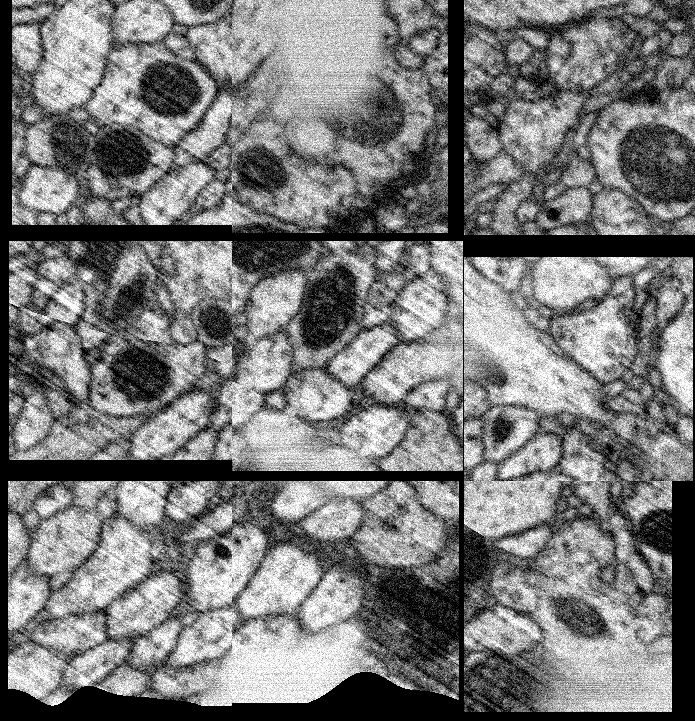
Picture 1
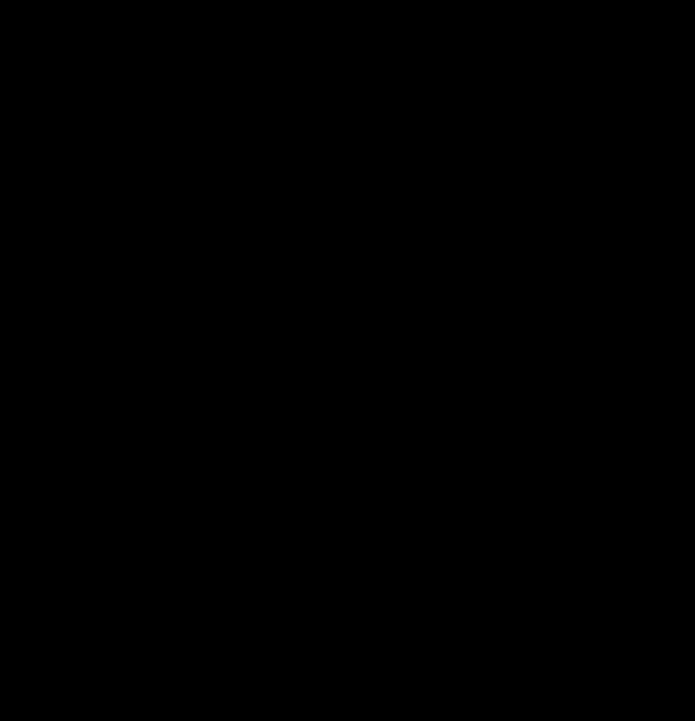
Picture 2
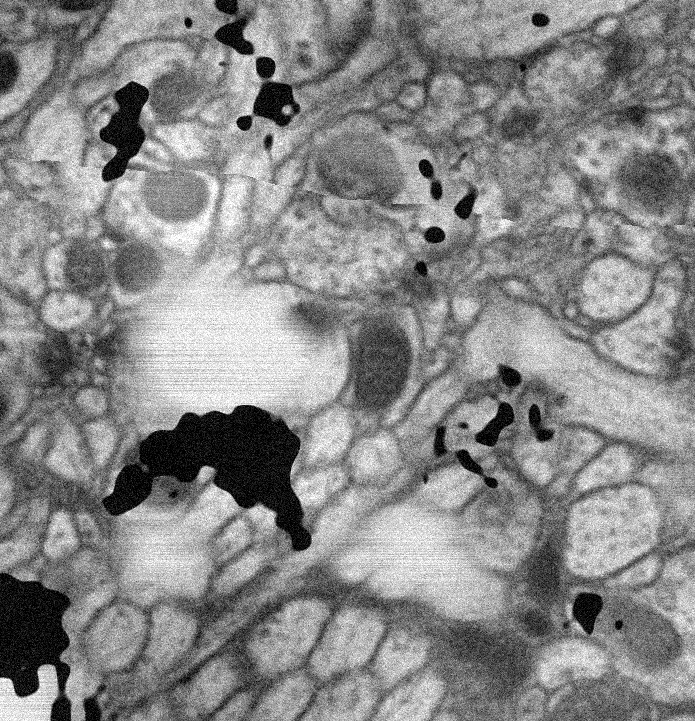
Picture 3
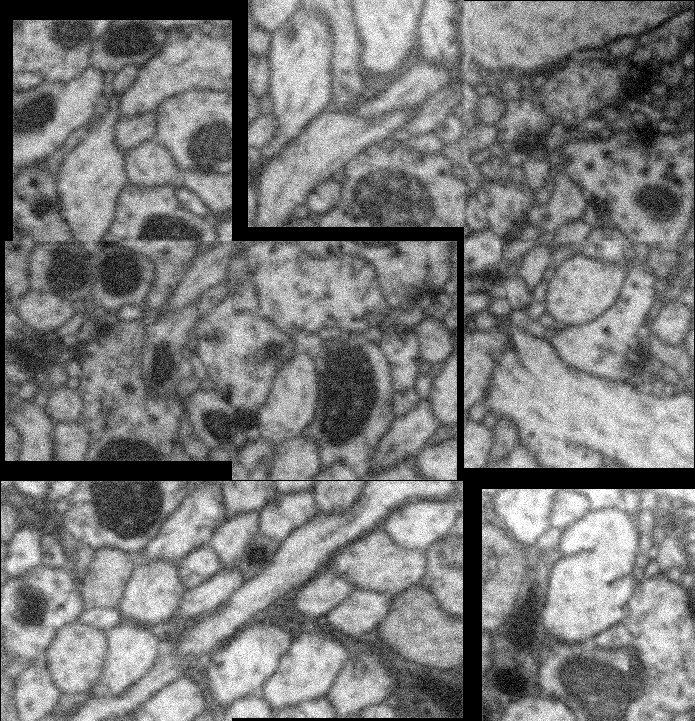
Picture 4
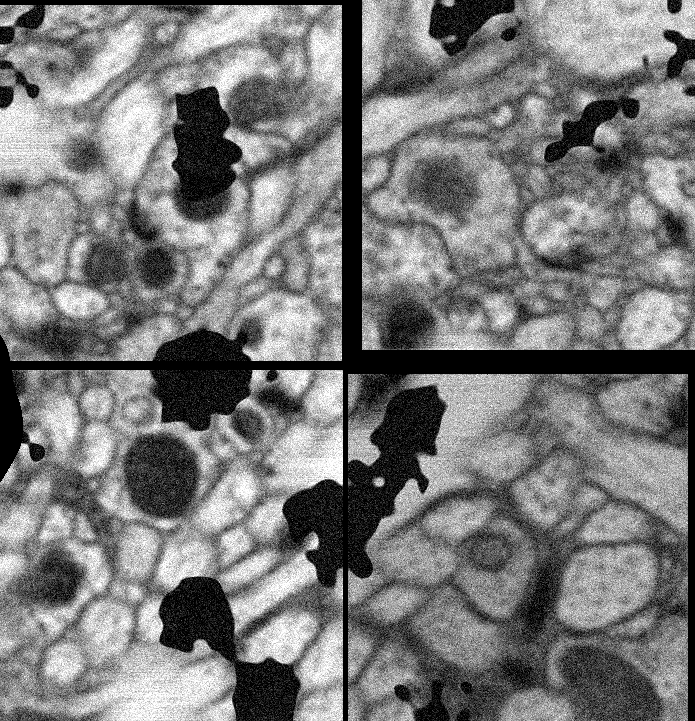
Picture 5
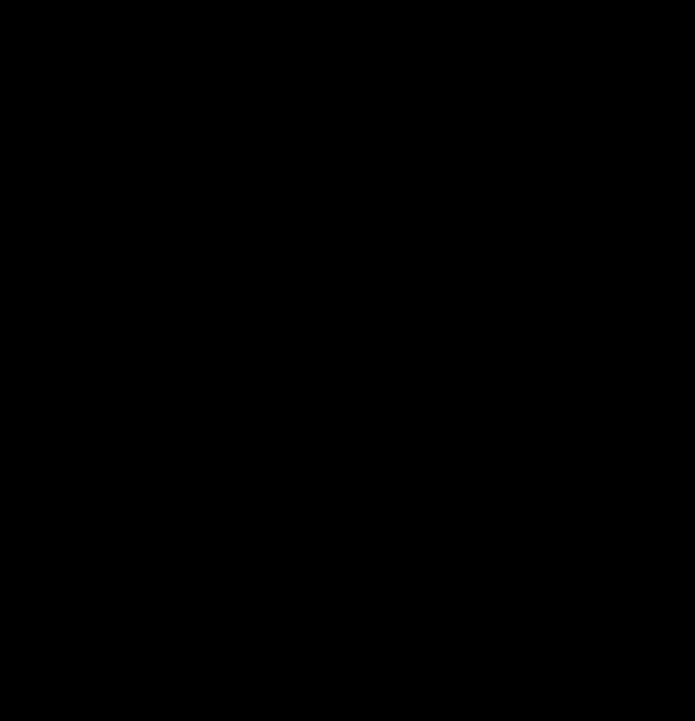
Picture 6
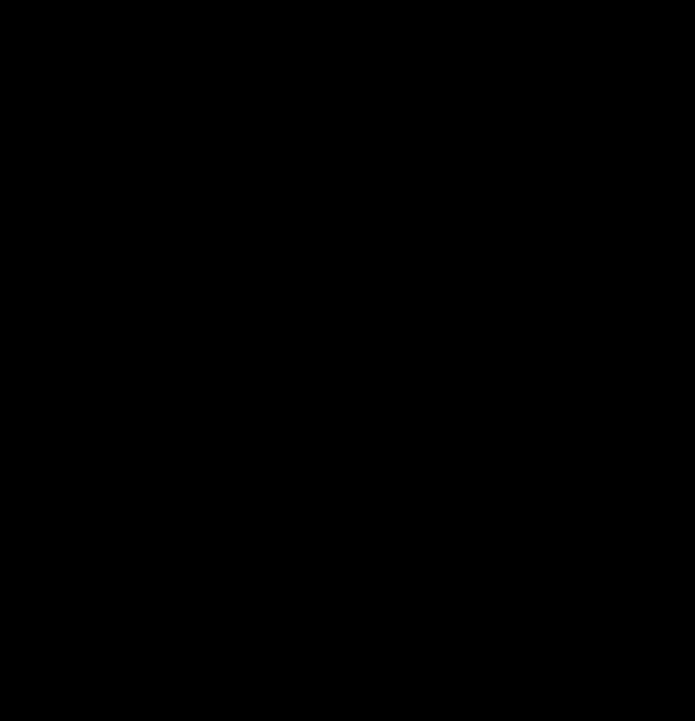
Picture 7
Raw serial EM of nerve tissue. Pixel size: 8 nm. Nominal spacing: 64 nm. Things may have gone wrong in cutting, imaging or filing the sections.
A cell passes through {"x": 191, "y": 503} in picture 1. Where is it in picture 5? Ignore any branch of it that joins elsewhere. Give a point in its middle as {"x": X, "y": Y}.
{"x": 233, "y": 579}

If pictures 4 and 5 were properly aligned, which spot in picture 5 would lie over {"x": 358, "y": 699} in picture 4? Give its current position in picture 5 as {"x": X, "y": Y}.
{"x": 381, "y": 694}

